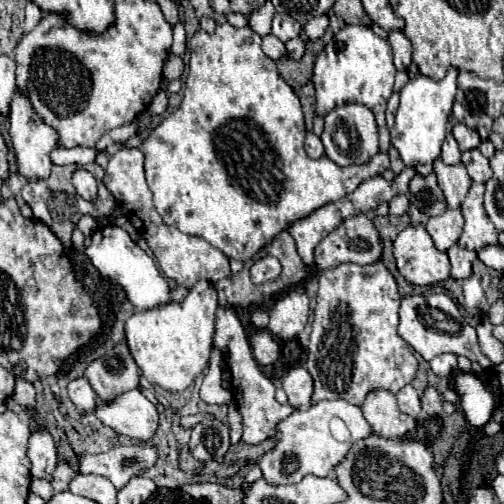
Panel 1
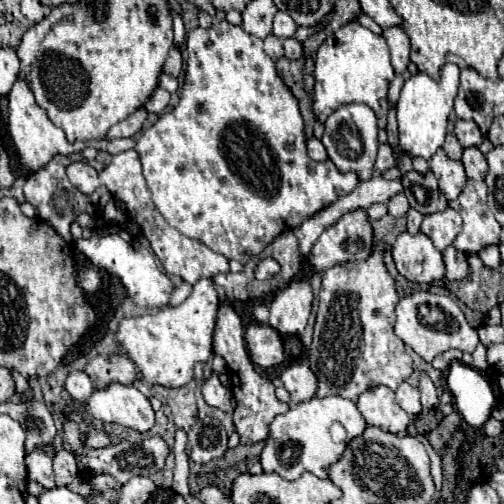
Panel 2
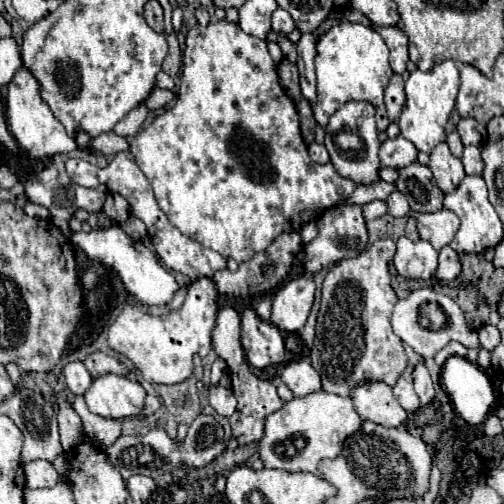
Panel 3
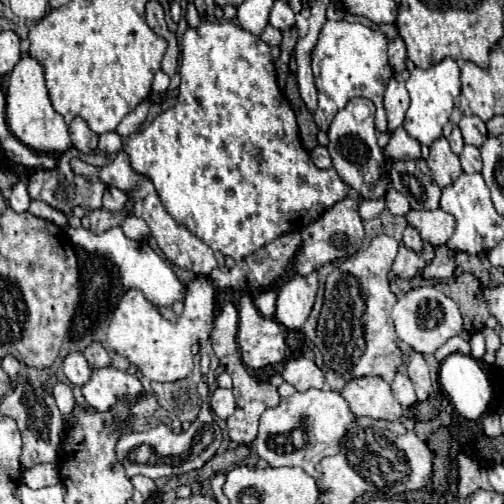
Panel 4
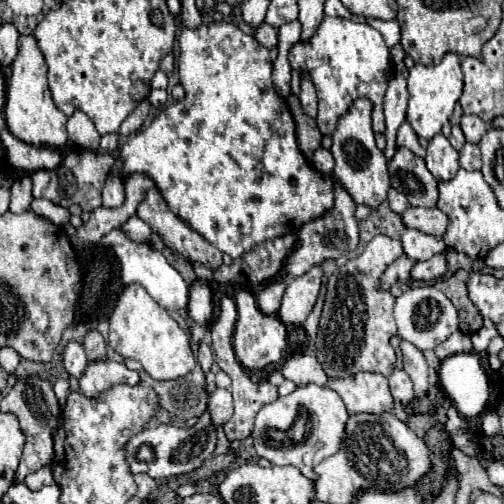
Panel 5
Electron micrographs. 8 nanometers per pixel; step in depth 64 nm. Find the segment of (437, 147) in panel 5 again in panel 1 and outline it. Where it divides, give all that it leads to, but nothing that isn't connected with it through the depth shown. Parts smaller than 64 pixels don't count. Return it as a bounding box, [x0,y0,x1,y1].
[432,158,472,208]

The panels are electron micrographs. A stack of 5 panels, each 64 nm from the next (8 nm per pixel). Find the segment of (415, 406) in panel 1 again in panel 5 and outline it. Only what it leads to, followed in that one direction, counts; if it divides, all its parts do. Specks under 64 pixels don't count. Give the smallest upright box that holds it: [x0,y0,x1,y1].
[388,370,414,406]

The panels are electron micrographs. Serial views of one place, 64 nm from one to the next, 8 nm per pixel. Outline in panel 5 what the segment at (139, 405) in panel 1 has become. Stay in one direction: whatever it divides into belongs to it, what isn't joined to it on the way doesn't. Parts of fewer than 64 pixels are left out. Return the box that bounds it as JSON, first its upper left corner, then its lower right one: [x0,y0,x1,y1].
[80,360,140,396]

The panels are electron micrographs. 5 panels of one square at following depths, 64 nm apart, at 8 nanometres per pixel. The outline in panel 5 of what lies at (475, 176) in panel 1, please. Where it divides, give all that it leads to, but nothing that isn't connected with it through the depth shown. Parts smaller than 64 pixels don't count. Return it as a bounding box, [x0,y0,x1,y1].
[460,142,482,170]

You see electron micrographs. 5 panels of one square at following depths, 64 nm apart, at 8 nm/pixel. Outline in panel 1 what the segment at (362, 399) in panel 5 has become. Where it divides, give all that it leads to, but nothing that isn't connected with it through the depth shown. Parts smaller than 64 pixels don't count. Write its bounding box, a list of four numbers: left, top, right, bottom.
[362,390,416,438]

